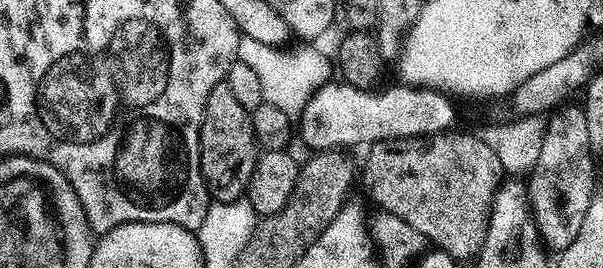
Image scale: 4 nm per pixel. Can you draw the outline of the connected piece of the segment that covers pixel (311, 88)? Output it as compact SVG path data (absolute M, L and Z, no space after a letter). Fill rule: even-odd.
M241 38L238 45L237 60L250 69L258 77L262 84L264 101L282 109L282 113L299 117L306 109L306 103L310 101L312 94L329 80L328 59L316 48L316 45L296 45L293 51L287 51L288 47L274 44L263 44L260 41Z

